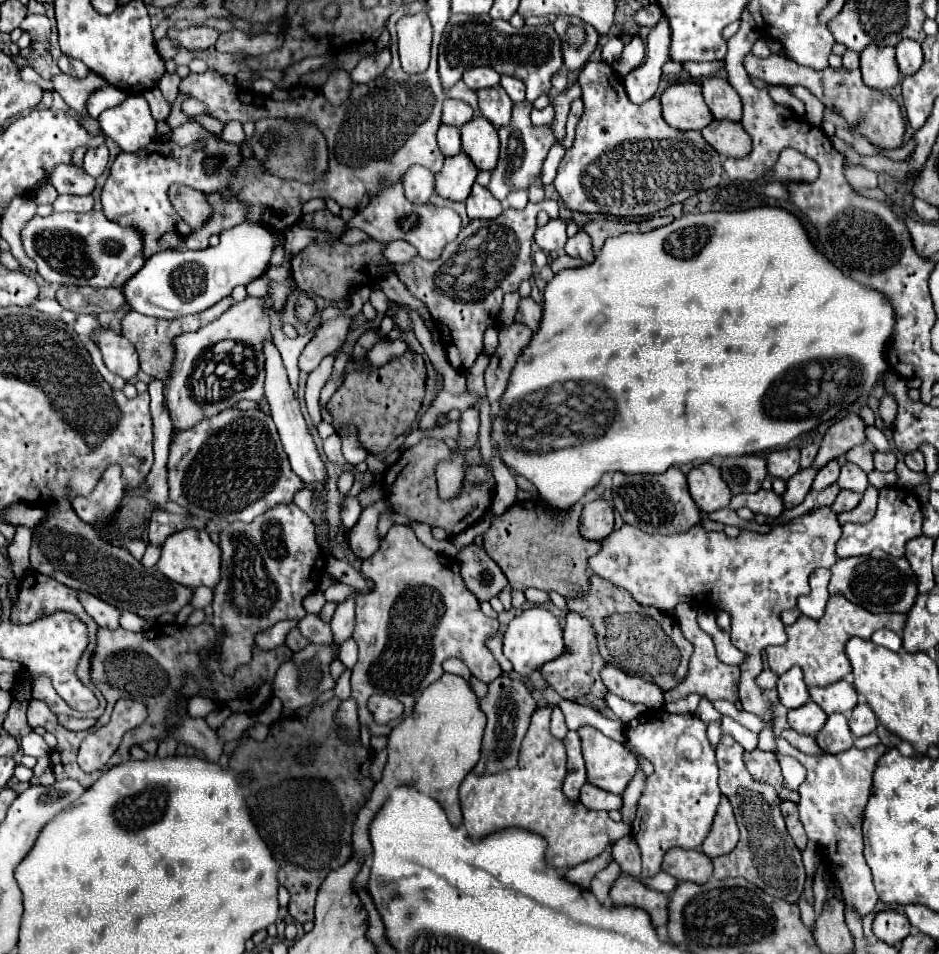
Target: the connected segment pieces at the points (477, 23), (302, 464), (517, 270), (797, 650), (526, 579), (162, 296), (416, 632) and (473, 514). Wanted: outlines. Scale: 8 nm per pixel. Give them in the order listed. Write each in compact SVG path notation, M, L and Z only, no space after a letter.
M451 15L439 45L439 77L445 93L461 79L463 71L471 65L487 65L495 69L499 75L511 75L521 79L527 87L527 101L535 101L539 95L551 91L553 75L557 75L563 69L561 39L555 33L553 25L523 25L521 29L515 29L511 27L509 21L501 21L501 19L495 21L489 15Z
M269 341L265 343L265 371L267 371L267 379L265 379L265 397L269 401L269 407L271 407L271 417L279 429L279 437L281 437L281 443L283 443L283 449L289 457L289 463L291 463L291 469L303 479L303 483L307 483L309 487L315 487L313 489L313 503L315 503L315 511L323 517L323 521L327 521L327 499L325 499L325 481L327 481L327 469L325 469L325 463L311 439L311 433L307 429L307 423L299 411L299 401L295 399L291 387L289 387L289 381L287 381L287 373L285 373L285 367L283 367L283 361L281 361L281 355L277 351L277 347Z
M546 199L539 205L529 203L523 211L507 209L493 221L475 219L461 229L457 239L445 247L437 261L425 261L415 255L409 263L393 265L395 275L405 283L409 293L427 305L431 319L443 335L448 361L457 371L471 369L481 355L483 331L497 323L503 295L517 291L519 283L531 277L531 241L539 211L547 212L550 218L558 218L558 201Z
M831 595L825 615L819 621L801 615L793 625L785 627L785 633L789 637L787 643L779 645L779 647L767 647L765 649L767 661L769 661L771 671L775 671L777 675L783 675L793 665L799 665L803 669L805 683L809 687L811 685L823 687L823 685L835 683L837 679L843 679L851 671L849 659L845 657L845 643L851 637L861 637L867 641L867 639L871 639L873 631L877 631L877 629L891 629L895 633L901 633L901 629L905 627L905 619L907 619L907 615L903 615L903 613L875 615L875 613L869 613L867 609L843 599L843 595L841 597Z
M541 499L519 501L503 515L495 517L489 531L483 535L483 547L501 567L513 591L527 591L531 587L543 591L555 591L569 599L579 599L589 587L589 557L599 553L601 543L587 541L579 533L581 503L575 503L569 511L569 519L563 523L553 521L547 515L547 507Z
M241 223L229 231L221 233L221 243L217 247L207 247L201 251L161 251L151 255L143 269L123 285L123 293L129 305L143 315L177 319L193 313L201 313L223 297L229 297L233 287L249 285L253 279L263 275L269 267L273 251L281 245L283 235L269 231L263 223Z
M393 525L385 539L381 541L379 551L371 559L363 561L361 567L363 577L369 577L373 581L373 589L367 597L357 597L357 609L355 609L355 631L353 639L359 645L359 659L353 667L351 677L351 697L357 701L359 709L359 723L369 729L371 735L387 735L393 727L391 725L375 725L369 711L367 711L367 699L375 693L389 693L391 697L397 697L405 705L405 715L411 715L413 705L417 703L417 697L421 691L435 683L445 671L443 661L447 657L461 657L471 673L483 681L491 683L501 675L501 667L493 653L487 647L487 639L499 629L497 619L489 619L483 615L479 601L471 591L467 591L461 575L459 575L459 563L451 557L439 555L425 547L411 527L405 525Z
M423 437L415 447L401 453L401 459L393 463L389 469L385 469L385 495L393 505L395 513L403 513L413 521L427 523L433 527L441 527L447 531L447 535L459 535L461 531L475 525L491 507L491 493L495 487L495 479L491 473L485 471L483 465L475 465L467 469L467 481L463 487L463 493L453 501L443 501L437 495L435 485L435 465L441 459L449 459L451 449L443 441L435 441L435 437Z

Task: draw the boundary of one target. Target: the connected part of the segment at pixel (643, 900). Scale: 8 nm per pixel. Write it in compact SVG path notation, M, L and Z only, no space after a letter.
M621 873L619 879L613 883L609 897L615 907L639 907L647 911L653 927L667 925L669 895L651 891L645 885L641 885L637 879L627 877L625 873Z

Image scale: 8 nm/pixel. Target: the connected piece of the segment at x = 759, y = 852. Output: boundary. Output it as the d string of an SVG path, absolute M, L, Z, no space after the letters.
M733 737L721 739L717 747L719 789L733 805L733 813L741 829L741 839L731 853L713 859L713 867L715 867L713 877L715 879L743 877L755 883L759 889L767 891L769 895L781 897L789 903L797 903L805 885L805 869L801 863L801 853L785 829L785 821L779 811L781 801L775 789L753 781L745 769L741 755L743 755L743 747Z

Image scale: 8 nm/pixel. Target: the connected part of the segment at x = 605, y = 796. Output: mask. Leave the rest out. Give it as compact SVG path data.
M585 783L581 789L579 801L587 809L599 809L599 811L611 811L621 809L621 795L613 795L609 791L603 791L599 787L593 787L591 783Z

